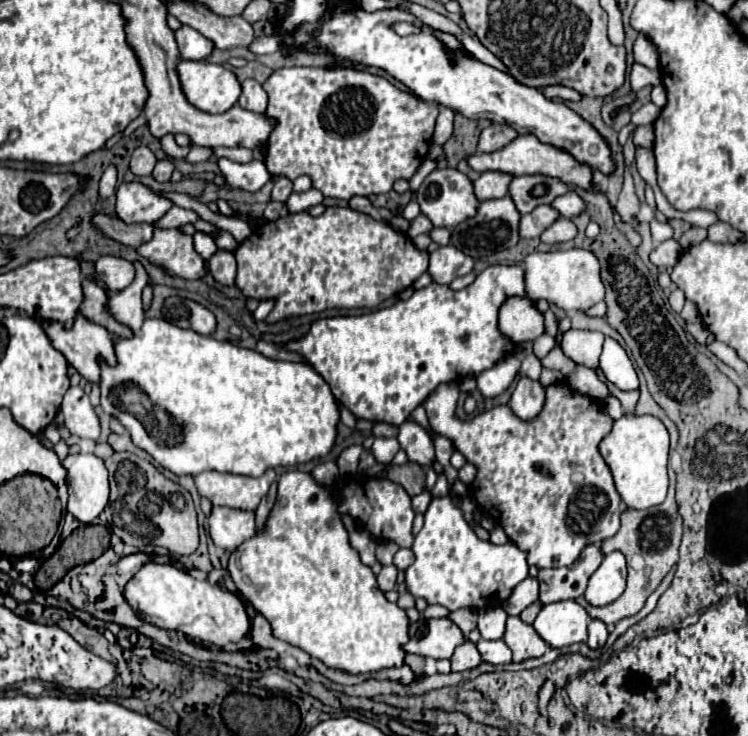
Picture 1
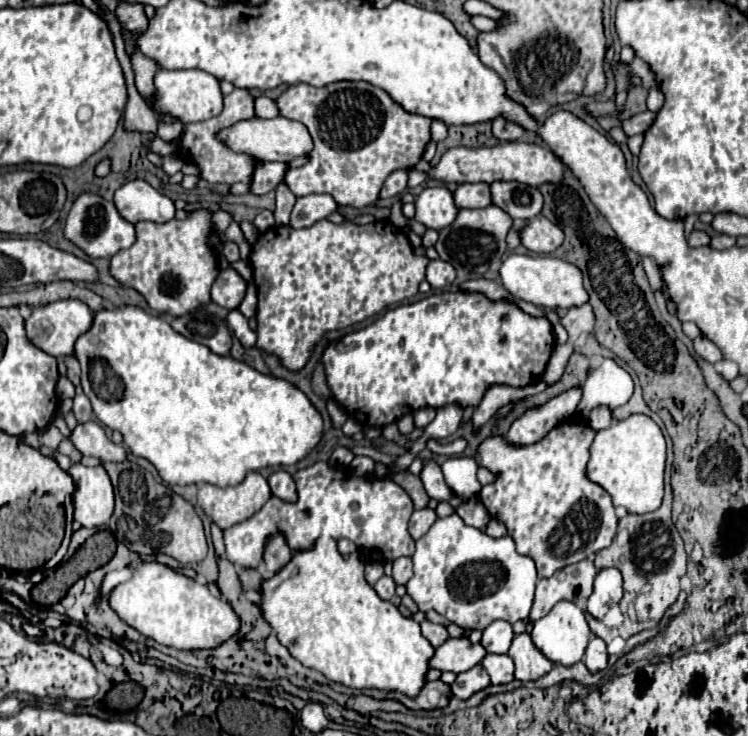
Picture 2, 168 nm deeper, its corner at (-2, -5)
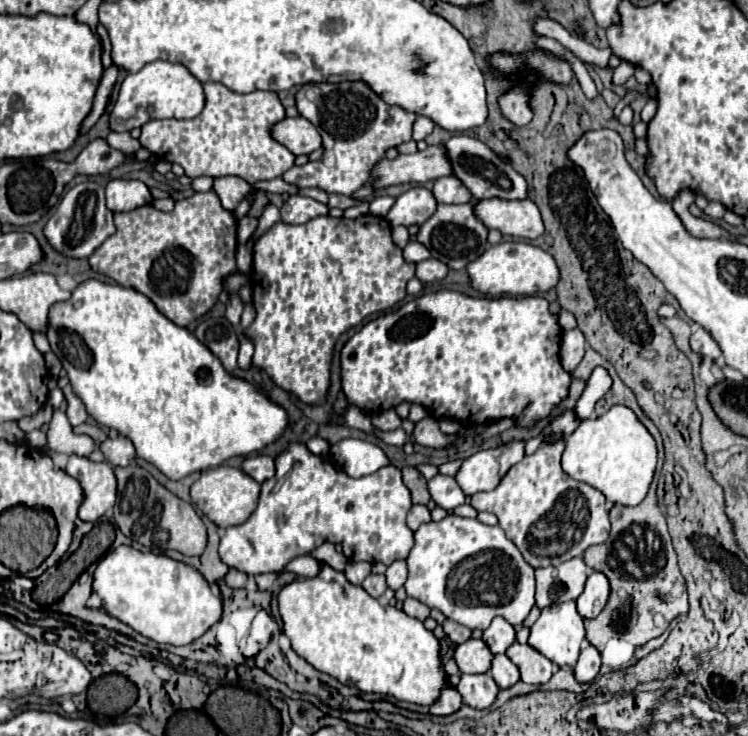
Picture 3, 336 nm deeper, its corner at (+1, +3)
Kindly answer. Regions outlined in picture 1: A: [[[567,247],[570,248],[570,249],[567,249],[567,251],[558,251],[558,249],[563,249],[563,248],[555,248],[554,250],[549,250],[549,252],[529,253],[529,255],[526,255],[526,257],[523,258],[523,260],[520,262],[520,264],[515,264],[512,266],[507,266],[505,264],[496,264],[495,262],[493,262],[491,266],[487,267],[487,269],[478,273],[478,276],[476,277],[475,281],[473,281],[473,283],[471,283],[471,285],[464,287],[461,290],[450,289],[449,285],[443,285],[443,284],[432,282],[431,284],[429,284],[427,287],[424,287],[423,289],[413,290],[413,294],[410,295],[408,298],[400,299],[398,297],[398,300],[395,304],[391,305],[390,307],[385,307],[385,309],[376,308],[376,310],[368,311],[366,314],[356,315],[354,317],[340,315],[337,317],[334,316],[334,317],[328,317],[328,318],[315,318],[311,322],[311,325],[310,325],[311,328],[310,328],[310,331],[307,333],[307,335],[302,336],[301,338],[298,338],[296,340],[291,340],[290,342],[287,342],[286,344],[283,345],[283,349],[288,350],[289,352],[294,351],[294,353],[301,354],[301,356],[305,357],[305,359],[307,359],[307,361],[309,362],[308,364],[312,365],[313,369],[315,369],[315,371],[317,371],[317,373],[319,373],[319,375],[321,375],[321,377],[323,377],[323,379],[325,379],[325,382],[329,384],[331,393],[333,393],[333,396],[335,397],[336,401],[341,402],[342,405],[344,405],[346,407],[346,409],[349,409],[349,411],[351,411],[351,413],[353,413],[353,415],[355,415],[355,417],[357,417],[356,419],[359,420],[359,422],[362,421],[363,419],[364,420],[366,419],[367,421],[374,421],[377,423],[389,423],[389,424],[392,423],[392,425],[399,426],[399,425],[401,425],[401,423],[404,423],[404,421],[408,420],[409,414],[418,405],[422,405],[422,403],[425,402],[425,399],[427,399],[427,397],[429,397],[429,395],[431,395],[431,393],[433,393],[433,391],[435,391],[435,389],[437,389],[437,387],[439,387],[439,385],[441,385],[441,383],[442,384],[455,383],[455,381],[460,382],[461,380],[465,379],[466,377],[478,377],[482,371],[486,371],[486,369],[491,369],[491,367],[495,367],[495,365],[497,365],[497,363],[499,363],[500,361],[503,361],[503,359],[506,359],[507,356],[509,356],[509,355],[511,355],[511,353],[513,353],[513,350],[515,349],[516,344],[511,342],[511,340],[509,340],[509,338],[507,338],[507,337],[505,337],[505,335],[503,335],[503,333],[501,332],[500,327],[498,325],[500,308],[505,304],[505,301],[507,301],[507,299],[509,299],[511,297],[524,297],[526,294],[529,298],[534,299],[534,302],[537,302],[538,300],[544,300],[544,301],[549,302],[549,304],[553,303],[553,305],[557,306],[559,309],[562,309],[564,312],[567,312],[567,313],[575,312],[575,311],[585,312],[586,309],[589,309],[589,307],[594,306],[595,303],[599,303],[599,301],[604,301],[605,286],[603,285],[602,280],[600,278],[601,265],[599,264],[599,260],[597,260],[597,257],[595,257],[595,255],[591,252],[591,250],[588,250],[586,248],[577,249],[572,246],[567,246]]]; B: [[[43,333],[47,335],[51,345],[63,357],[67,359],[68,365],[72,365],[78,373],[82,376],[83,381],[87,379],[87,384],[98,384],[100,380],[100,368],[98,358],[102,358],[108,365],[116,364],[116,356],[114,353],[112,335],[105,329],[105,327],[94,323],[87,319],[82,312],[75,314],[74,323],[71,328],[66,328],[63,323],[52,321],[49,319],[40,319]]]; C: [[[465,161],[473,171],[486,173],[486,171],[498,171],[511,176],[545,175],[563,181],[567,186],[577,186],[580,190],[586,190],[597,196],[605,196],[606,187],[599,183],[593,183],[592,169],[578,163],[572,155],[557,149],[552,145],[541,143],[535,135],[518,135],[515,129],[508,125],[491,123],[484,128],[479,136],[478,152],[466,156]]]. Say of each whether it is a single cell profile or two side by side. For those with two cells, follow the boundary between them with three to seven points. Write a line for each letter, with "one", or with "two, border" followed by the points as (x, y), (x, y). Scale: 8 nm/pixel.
A: two, border (520, 264), (523, 269), (523, 282), (526, 293)
B: one
C: two, border (518, 136), (515, 136), (496, 150), (478, 152)

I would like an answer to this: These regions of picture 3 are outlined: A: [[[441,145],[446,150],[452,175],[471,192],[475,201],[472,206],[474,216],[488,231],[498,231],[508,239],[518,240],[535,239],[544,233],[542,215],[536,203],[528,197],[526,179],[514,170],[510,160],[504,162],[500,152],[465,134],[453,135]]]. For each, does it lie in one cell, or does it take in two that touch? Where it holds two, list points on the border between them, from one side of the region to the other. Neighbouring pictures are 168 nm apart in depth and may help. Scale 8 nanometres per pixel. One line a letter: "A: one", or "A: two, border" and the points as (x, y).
A: two, border (527, 197), (523, 199), (505, 199), (503, 197), (491, 196), (474, 200)

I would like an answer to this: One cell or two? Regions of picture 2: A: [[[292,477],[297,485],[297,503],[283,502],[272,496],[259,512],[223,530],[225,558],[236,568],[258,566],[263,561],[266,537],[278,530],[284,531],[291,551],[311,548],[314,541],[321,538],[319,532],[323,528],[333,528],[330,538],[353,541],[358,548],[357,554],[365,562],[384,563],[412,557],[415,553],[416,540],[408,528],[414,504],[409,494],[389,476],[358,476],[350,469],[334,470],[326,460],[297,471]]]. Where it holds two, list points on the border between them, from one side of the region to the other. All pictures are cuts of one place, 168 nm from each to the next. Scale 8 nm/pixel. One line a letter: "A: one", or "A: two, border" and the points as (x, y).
A: one

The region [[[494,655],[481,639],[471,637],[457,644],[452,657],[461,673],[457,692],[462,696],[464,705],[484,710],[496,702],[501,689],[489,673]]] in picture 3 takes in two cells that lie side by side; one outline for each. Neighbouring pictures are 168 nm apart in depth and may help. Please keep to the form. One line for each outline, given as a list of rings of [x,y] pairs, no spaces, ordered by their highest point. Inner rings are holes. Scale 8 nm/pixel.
[[[471,637],[468,641],[457,644],[452,657],[461,674],[485,675],[485,672],[490,671],[494,655],[484,640],[474,640]]]
[[[485,672],[485,675],[461,674],[457,686],[457,692],[462,696],[464,705],[478,710],[490,708],[501,691],[489,672]]]

